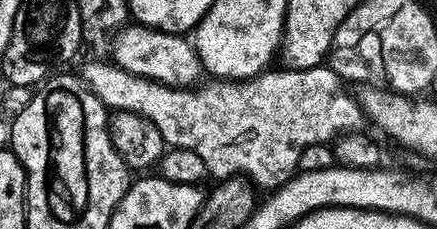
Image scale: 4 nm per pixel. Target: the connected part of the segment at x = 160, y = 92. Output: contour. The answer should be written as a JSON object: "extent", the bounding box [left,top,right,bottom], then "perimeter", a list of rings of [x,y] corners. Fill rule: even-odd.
{"extent":[79,59,363,189],"perimeter":[[[93,59],[82,65],[79,78],[110,112],[130,111],[147,117],[155,125],[155,129],[159,129],[170,148],[193,150],[203,157],[208,174],[215,177],[214,180],[248,177],[258,188],[276,189],[297,174],[303,149],[316,143],[328,144],[338,135],[358,130],[362,126],[361,119],[363,123],[363,112],[356,98],[341,88],[342,76],[327,65],[302,71],[273,70],[266,70],[253,79],[208,81],[209,83],[202,82],[190,89],[168,87],[166,83],[157,83],[154,79],[127,73],[127,69],[118,67],[112,61],[104,63],[101,59]]]}

